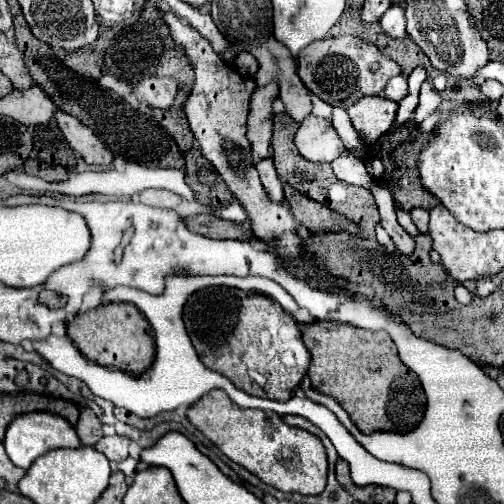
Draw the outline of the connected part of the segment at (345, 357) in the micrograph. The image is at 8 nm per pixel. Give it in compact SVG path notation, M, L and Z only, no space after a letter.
M314 322L304 326L304 344L312 356L308 376L314 390L336 398L348 412L356 428L372 432L410 432L426 410L426 394L418 376L400 362L396 344L386 332L370 332L334 322Z

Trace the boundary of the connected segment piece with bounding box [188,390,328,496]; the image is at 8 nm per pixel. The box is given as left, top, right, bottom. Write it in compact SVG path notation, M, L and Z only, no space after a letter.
M212 390L188 410L188 420L232 462L244 466L262 482L282 492L298 492L310 496L324 492L328 462L322 442L306 430L296 430L284 424L278 414L262 410L242 410L228 398L224 390Z

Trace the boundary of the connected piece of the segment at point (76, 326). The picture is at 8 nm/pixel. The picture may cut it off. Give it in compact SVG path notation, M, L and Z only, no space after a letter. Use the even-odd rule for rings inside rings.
M104 304L90 312L76 314L66 324L66 332L90 362L116 368L132 376L146 372L156 356L152 326L132 304Z

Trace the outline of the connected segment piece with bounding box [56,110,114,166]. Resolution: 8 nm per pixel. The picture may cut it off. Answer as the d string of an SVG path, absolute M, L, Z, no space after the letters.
M58 110L56 112L56 124L62 130L64 138L68 140L70 148L74 152L78 152L86 160L86 164L90 164L90 166L110 166L112 164L112 160L114 160L112 152L80 120Z

